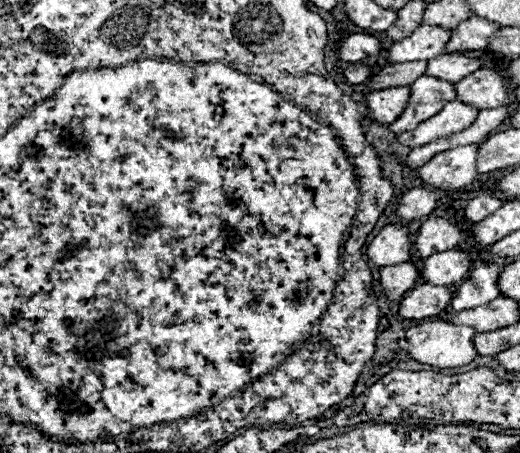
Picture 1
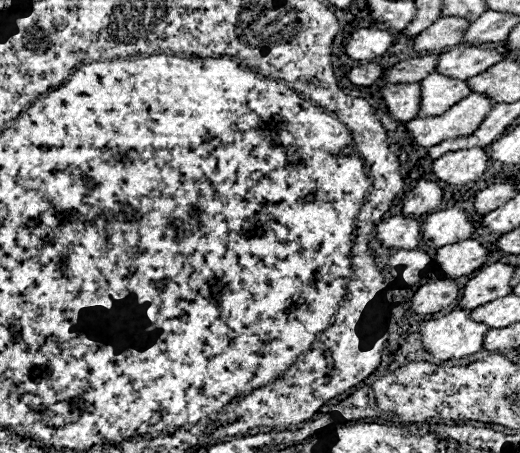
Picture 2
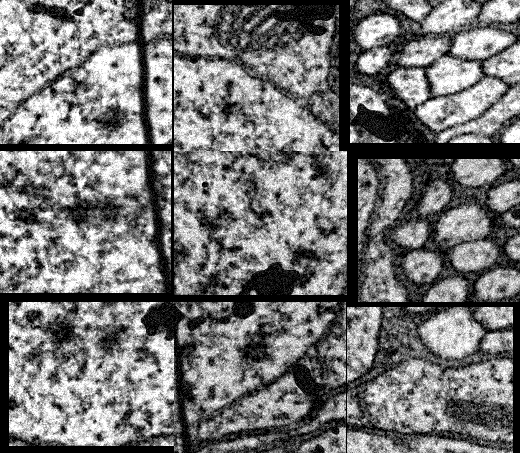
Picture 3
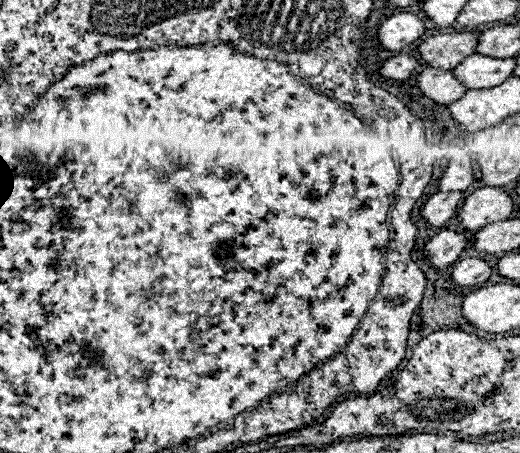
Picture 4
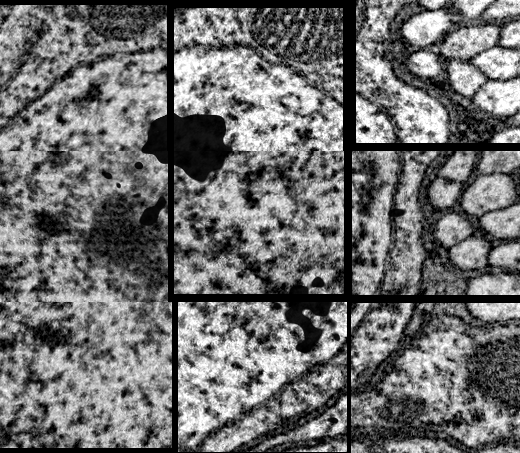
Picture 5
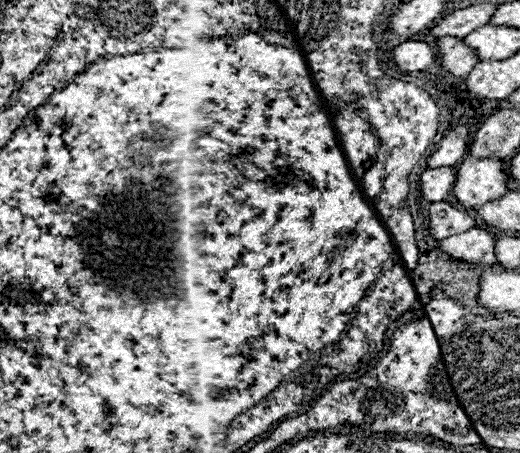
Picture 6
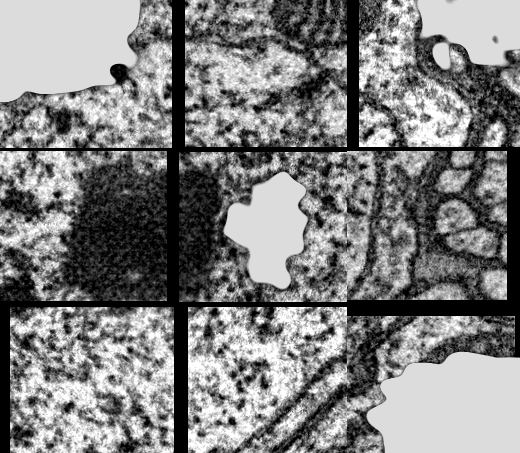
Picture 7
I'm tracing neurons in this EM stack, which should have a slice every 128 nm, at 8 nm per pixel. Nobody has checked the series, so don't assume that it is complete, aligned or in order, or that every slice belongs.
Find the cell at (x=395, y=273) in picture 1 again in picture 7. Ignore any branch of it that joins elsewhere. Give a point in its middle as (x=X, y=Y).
(x=453, y=214)

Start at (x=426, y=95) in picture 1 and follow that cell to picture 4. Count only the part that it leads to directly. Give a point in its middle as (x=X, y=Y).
(x=479, y=71)

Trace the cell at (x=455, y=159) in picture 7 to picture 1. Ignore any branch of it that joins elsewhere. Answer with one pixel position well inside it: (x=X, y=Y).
(x=417, y=203)

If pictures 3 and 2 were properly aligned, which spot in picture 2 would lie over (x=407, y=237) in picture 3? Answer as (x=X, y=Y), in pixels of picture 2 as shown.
(x=405, y=229)

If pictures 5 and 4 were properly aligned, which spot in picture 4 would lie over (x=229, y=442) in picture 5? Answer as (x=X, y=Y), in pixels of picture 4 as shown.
(x=229, y=443)

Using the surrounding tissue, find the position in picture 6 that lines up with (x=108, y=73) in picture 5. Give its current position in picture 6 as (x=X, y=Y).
(x=118, y=72)

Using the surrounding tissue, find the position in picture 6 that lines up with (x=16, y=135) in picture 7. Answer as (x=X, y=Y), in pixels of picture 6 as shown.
(x=23, y=136)

